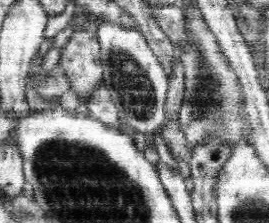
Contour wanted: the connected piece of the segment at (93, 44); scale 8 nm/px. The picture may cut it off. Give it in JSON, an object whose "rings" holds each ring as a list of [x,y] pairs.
{"rings":[[[74,32],[62,47],[58,67],[68,77],[69,89],[73,88],[84,100],[80,109],[86,114],[85,101],[90,98],[92,90],[103,82],[99,42],[94,32]]]}

